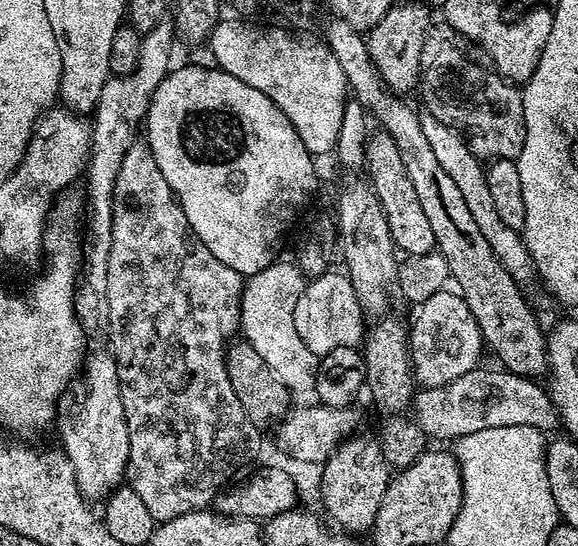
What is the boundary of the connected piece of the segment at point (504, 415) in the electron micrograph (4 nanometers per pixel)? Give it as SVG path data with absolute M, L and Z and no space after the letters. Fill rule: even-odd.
M476 368L469 372L466 372L463 376L457 377L451 383L441 384L440 387L429 387L427 389L420 389L416 393L413 399L413 417L418 426L427 433L428 439L435 440L435 438L440 438L441 441L447 442L452 438L452 440L458 440L461 437L465 437L470 433L477 433L482 429L489 428L501 428L502 425L532 425L533 428L537 428L544 432L551 432L551 430L559 430L561 423L559 420L559 414L555 411L555 405L551 403L550 393L546 389L543 390L538 385L540 384L536 379L533 378L522 378L520 374L514 374L508 370L502 368L494 368L495 370L483 370L484 368Z

